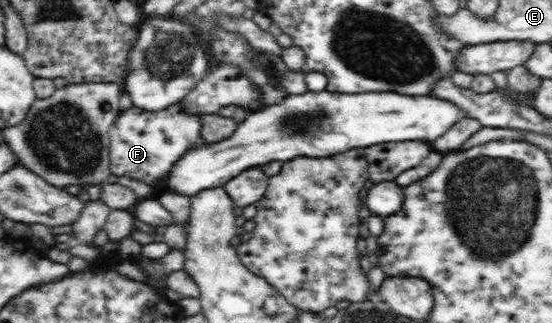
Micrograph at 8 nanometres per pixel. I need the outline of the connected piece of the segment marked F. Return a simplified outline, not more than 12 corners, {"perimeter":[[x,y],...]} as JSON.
{"perimeter":[[180,103],[109,127],[111,173],[159,186],[205,143]]}

